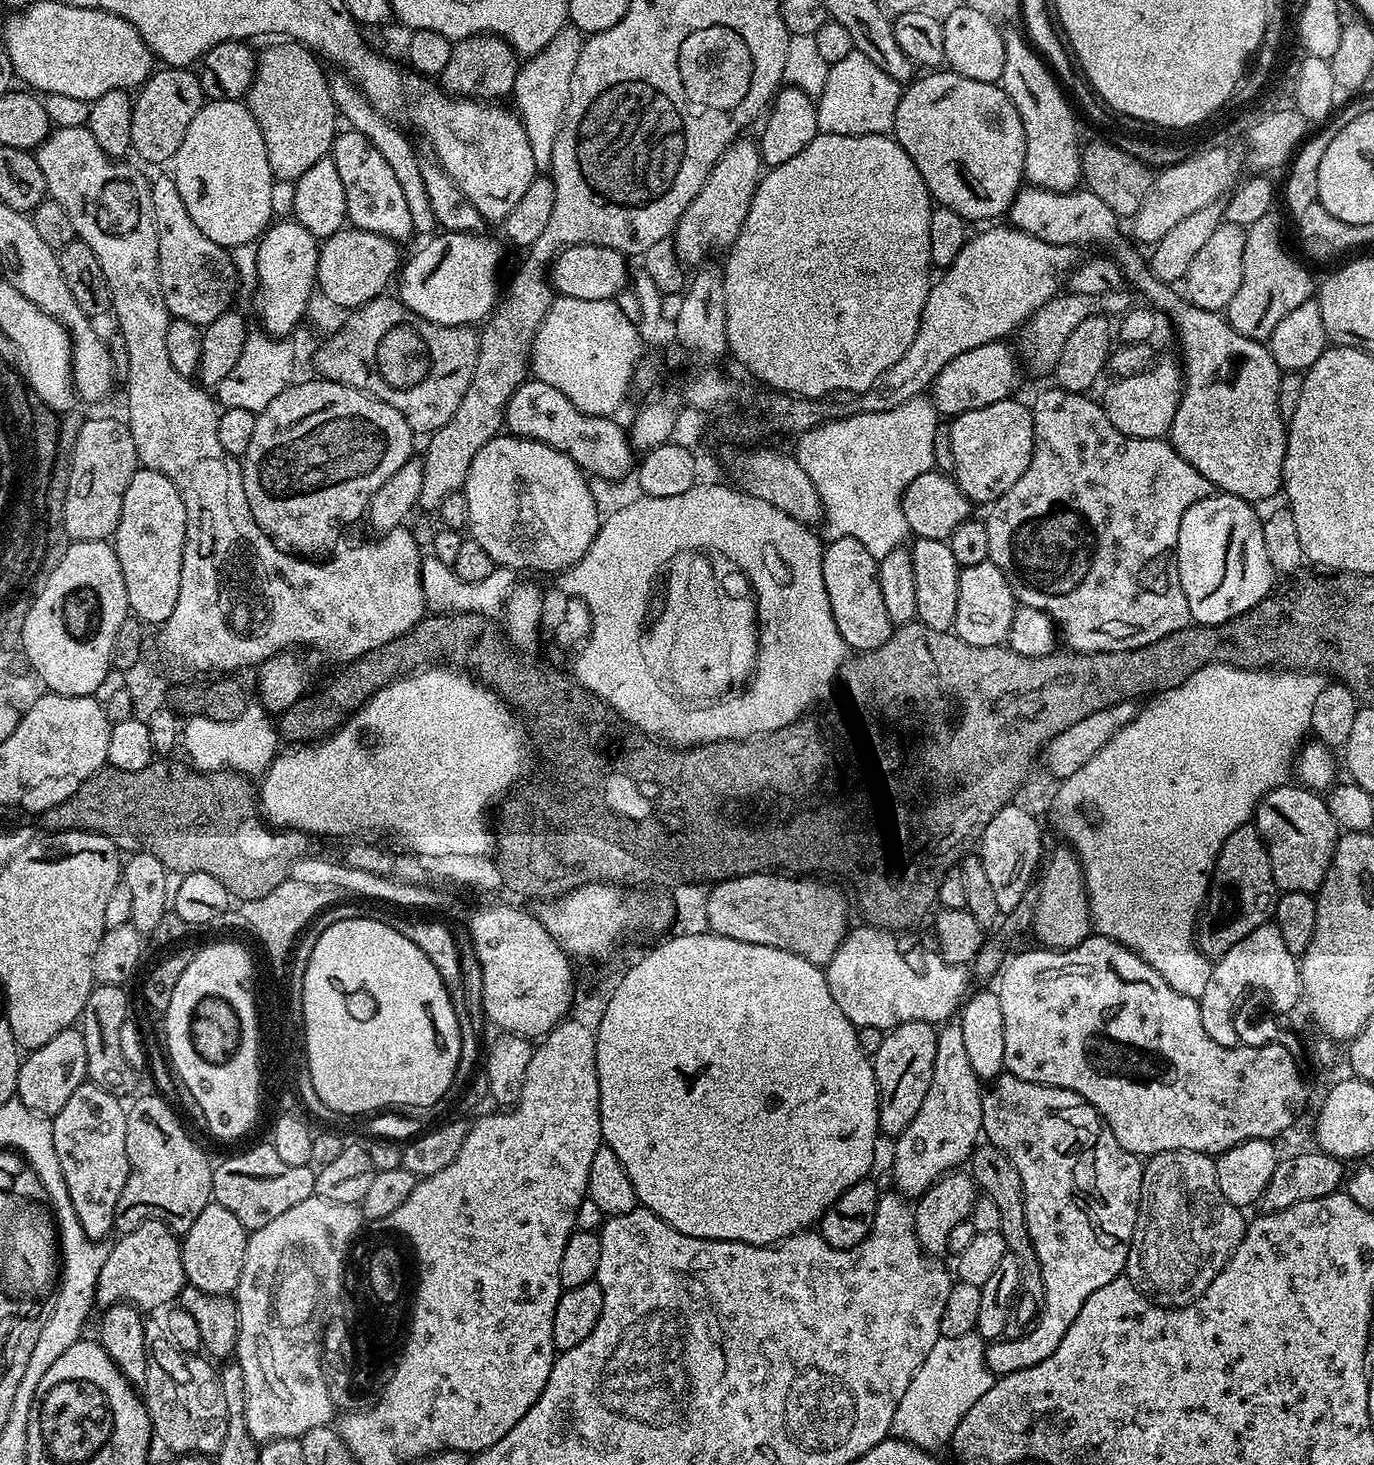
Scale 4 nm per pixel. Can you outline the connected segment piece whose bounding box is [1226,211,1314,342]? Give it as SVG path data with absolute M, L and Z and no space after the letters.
M1275 211L1268 212L1258 218L1258 222L1247 225L1246 250L1242 250L1242 286L1238 286L1238 294L1230 298L1226 309L1226 319L1230 327L1246 338L1261 342L1266 342L1270 334L1274 334L1274 326L1278 326L1278 322L1282 322L1282 318L1286 318L1290 310L1302 306L1302 302L1313 299L1314 296L1311 274L1284 249L1284 240L1280 237L1280 220L1276 215Z

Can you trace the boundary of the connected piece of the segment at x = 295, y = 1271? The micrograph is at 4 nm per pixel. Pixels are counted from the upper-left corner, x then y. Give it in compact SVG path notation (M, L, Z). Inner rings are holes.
M312 1195L306 1198L306 1202L298 1202L298 1206L290 1206L290 1210L285 1210L283 1214L278 1214L278 1218L273 1218L271 1222L266 1222L266 1226L261 1228L251 1229L248 1237L248 1245L246 1246L246 1258L242 1262L242 1278L238 1278L238 1286L234 1293L236 1301L236 1313L238 1314L238 1338L236 1339L236 1350L234 1353L235 1363L242 1366L242 1378L246 1381L246 1430L250 1430L250 1434L257 1440L257 1442L271 1442L274 1440L295 1440L306 1434L306 1430L314 1430L314 1426L322 1426L331 1421L332 1408L334 1409L334 1401L328 1396L328 1387L326 1386L326 1378L324 1377L324 1365L322 1363L322 1337L326 1331L326 1315L324 1311L328 1308L328 1303L331 1300L336 1300L342 1296L342 1289L344 1287L344 1279L346 1277L346 1261L348 1259L348 1250L352 1246L353 1240L356 1239L358 1233L362 1228L362 1213L354 1204L347 1204L346 1202L330 1202L330 1198L322 1198L321 1196Z

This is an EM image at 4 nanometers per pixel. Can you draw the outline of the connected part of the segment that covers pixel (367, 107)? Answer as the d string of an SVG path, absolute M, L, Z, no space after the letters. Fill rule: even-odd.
M333 75L329 79L328 85L332 91L332 97L336 103L337 113L341 117L348 119L347 127L353 132L360 132L386 158L394 170L395 176L398 177L398 183L402 185L402 194L406 197L406 206L410 209L410 222L417 233L421 232L421 237L428 238L437 231L438 225L434 216L434 209L430 206L430 198L426 195L426 185L422 182L422 166L420 165L421 153L416 153L414 145L408 141L408 136L404 132L399 132L395 128L393 121L382 115L368 101L366 94L362 92L359 85L353 83L347 75Z

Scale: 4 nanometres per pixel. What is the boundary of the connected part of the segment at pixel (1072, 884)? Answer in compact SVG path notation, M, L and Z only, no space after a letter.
M1063 847L1054 849L1052 857L1049 860L1047 857L1046 863L1043 865L1039 902L1036 904L1030 929L1031 935L1036 935L1040 939L1037 941L1043 947L1053 950L1078 946L1094 932L1092 915L1090 914L1092 901L1088 899L1084 868L1081 866L1075 851L1071 847Z

